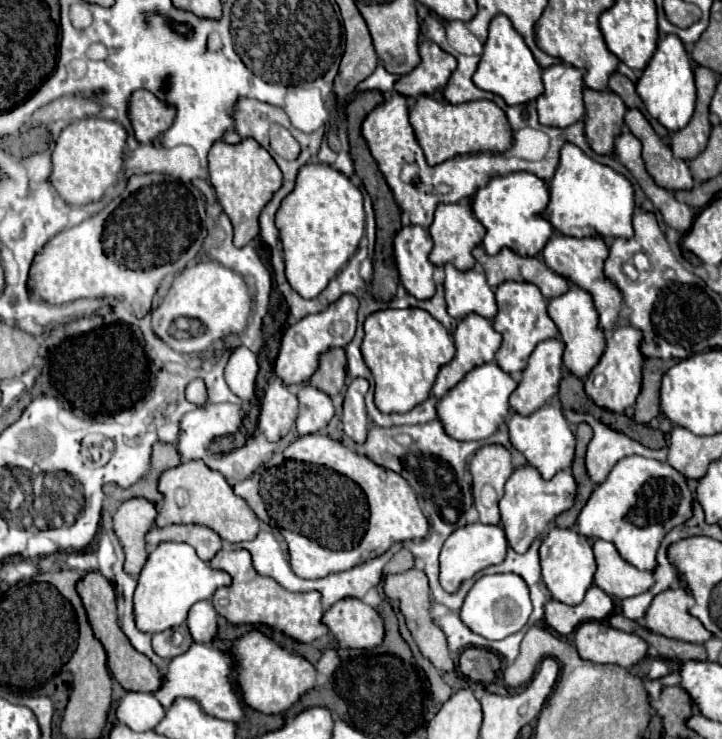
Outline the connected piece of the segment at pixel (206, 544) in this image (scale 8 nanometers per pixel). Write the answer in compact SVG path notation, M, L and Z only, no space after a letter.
M170 525L170 527L152 527L146 533L148 545L158 545L162 541L184 541L192 545L202 561L210 561L222 547L222 539L204 525Z

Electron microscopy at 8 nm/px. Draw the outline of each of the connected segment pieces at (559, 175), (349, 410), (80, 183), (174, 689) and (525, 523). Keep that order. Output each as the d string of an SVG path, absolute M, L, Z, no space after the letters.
M566 143L560 153L560 165L550 185L550 203L546 207L546 219L556 231L570 237L622 237L632 239L632 213L634 213L634 189L626 177L614 169L590 159L580 147Z
M358 377L350 381L348 391L344 395L342 425L344 425L344 433L356 443L366 441L366 433L368 433L368 415L364 407L366 391L368 391L368 381Z
M94 117L74 121L56 139L56 147L52 151L50 183L68 205L86 205L100 201L106 189L118 181L124 147L126 131L118 121L104 121Z
M192 643L192 647L184 655L170 659L168 671L162 677L160 689L154 691L154 697L162 703L164 709L168 709L176 697L186 697L196 701L206 715L240 723L244 717L244 711L240 705L240 697L236 693L234 681L230 677L232 667L234 667L232 659L220 649L214 649L204 643Z
M530 465L518 467L506 481L506 493L500 499L500 515L502 515L500 525L506 533L508 545L516 553L526 553L532 541L544 533L546 525L554 521L558 513L564 513L566 509L570 509L570 505L574 505L574 493L576 493L574 477L568 471L556 473L550 481L542 481L540 473L534 467Z

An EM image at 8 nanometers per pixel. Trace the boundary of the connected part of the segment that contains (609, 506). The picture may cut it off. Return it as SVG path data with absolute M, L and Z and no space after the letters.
M638 455L624 457L614 465L606 481L594 489L580 511L578 531L584 537L614 543L624 561L650 571L656 565L656 551L662 537L692 515L690 509L680 511L680 493L690 493L690 489L686 487L686 479L668 463Z

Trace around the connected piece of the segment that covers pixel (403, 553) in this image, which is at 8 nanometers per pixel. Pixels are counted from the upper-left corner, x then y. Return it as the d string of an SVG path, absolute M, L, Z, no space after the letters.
M400 549L386 565L386 573L404 573L414 567L414 557L408 549Z

